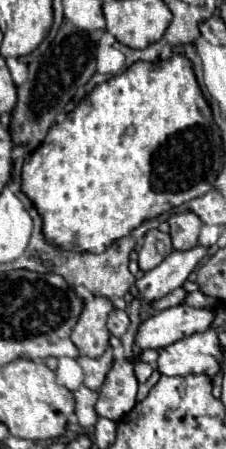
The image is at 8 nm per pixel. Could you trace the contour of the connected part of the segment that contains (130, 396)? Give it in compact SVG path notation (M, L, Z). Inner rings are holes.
M138 356L134 360L124 358L114 360L112 370L108 372L102 388L98 390L98 402L96 402L98 416L118 422L134 408L138 394L138 380L134 374L136 362Z

